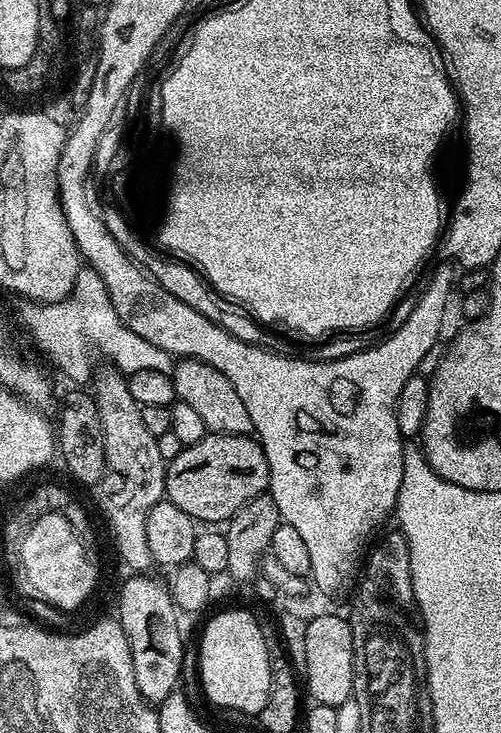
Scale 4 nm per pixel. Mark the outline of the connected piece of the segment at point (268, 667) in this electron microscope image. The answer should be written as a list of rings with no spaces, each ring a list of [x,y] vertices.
[[[232,608],[208,620],[200,636],[200,684],[212,704],[232,712],[258,714],[272,685],[272,654],[260,624],[248,612]]]

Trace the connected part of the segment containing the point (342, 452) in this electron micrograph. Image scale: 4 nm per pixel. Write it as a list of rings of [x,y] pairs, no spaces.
[[[80,216],[76,224],[71,224],[70,230],[81,257],[105,282],[121,320],[169,356],[201,360],[230,378],[230,386],[238,390],[238,398],[242,398],[246,411],[250,413],[255,435],[268,459],[268,486],[272,501],[280,511],[281,521],[298,530],[298,535],[302,537],[302,543],[310,554],[311,583],[315,590],[317,588],[328,596],[344,596],[348,591],[349,595],[361,575],[362,561],[365,559],[372,531],[396,511],[398,490],[402,486],[402,462],[406,443],[405,437],[398,430],[398,398],[402,394],[402,386],[406,386],[408,379],[417,375],[418,362],[425,357],[426,350],[441,339],[440,327],[448,312],[452,288],[454,292],[453,265],[443,262],[444,264],[437,263],[433,267],[424,293],[418,298],[414,310],[410,310],[410,318],[406,318],[406,322],[402,322],[402,326],[398,326],[398,330],[385,340],[361,347],[354,354],[337,360],[295,360],[289,356],[279,356],[267,348],[259,348],[257,344],[249,344],[246,340],[239,340],[216,323],[215,319],[168,293],[155,277],[135,264],[136,260],[124,251],[110,233],[100,232],[100,228],[96,228],[96,222],[97,220],[92,220],[92,216]]]

